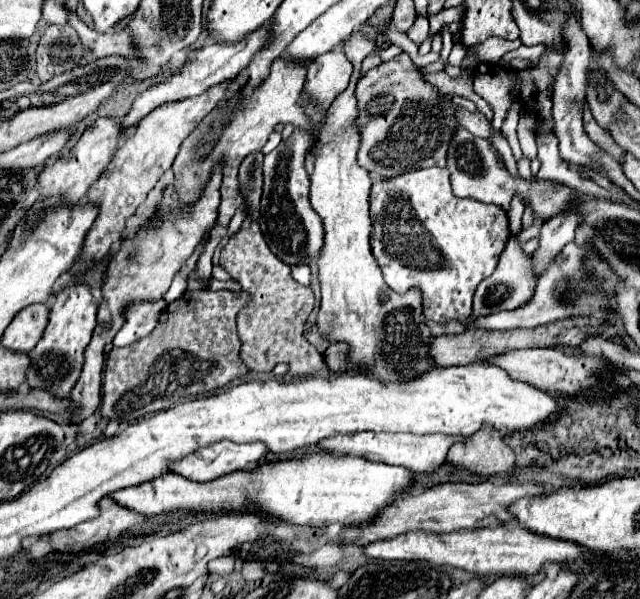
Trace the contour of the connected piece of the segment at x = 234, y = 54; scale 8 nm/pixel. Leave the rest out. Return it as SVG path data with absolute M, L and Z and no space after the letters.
M263 25L261 29L257 29L255 33L251 33L251 37L245 37L243 41L239 43L213 43L213 45L207 45L207 47L201 47L197 51L193 51L189 55L189 59L185 61L185 65L173 73L167 81L163 83L157 83L153 87L149 87L147 91L143 91L129 107L129 111L121 117L121 133L127 133L131 127L137 127L139 121L143 117L147 117L153 109L161 107L161 105L167 105L167 103L173 103L173 101L183 101L183 99L189 99L189 97L195 97L199 93L203 93L205 89L211 89L215 85L219 85L221 81L229 81L233 79L239 71L243 71L243 67L253 59L253 55L257 51L261 51L269 41L269 33L267 33L267 25Z

